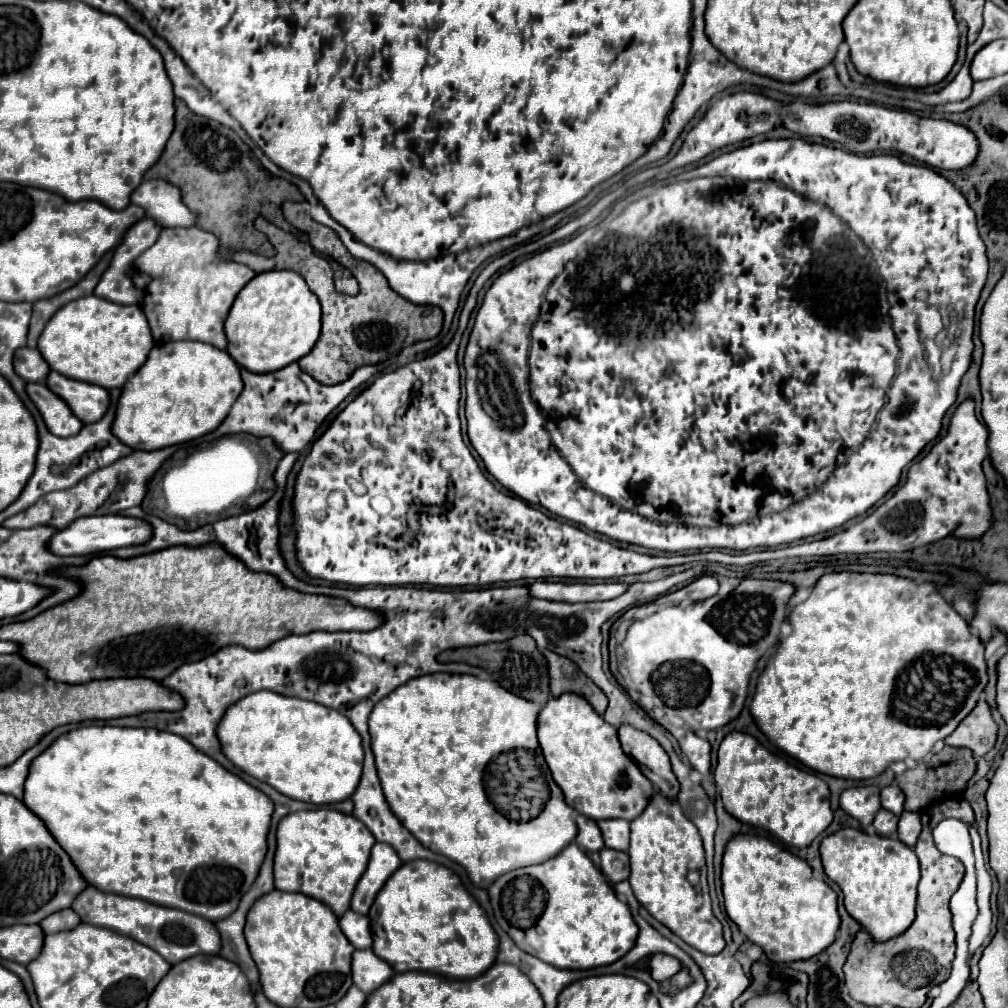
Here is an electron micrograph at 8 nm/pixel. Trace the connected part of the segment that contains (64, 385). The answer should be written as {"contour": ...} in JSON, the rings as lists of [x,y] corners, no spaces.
{"contour":[[[50,372],[44,382],[56,396],[60,396],[68,408],[72,408],[74,416],[84,424],[92,424],[104,416],[110,406],[108,392],[100,386],[66,378],[58,372]]]}

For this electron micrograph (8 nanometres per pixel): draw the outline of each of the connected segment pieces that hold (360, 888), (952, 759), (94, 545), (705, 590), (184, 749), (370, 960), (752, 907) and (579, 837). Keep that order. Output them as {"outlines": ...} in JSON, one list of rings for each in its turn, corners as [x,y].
{"outlines":[[[[376,842],[372,848],[372,860],[368,862],[366,872],[362,874],[362,878],[354,888],[350,908],[356,910],[358,914],[368,914],[374,902],[374,896],[380,892],[382,884],[400,868],[400,864],[402,862],[398,860],[398,854],[394,852],[394,848],[390,848],[388,844]]],[[[946,746],[946,748],[938,754],[938,760],[934,760],[934,762],[930,762],[930,764],[920,764],[918,768],[908,770],[908,772],[896,776],[896,784],[898,784],[898,786],[902,788],[902,792],[906,794],[906,810],[910,810],[910,812],[920,812],[920,810],[926,808],[928,804],[940,800],[940,796],[964,792],[966,782],[972,778],[974,772],[976,772],[976,760],[974,760],[974,756],[972,756],[972,750]]],[[[108,514],[108,516],[84,516],[68,524],[66,528],[58,530],[50,540],[48,540],[48,550],[54,552],[56,556],[82,556],[82,554],[98,554],[98,552],[108,552],[120,546],[130,546],[130,544],[142,544],[150,538],[152,528],[138,518],[128,518],[128,516],[118,516],[118,514]]],[[[702,576],[698,580],[694,580],[692,584],[672,592],[672,600],[706,600],[710,596],[714,596],[718,592],[718,580],[714,576]]],[[[84,726],[58,736],[30,764],[24,804],[46,822],[44,826],[66,848],[90,886],[182,908],[212,922],[230,916],[258,876],[274,810],[268,796],[198,752],[182,736],[120,726]]],[[[372,948],[354,950],[352,980],[364,994],[374,992],[374,988],[382,986],[386,980],[390,980],[390,976],[394,976],[394,970],[390,968],[390,964],[378,958]]],[[[732,836],[724,848],[720,878],[726,914],[750,942],[762,946],[772,962],[806,960],[822,952],[838,934],[836,892],[814,878],[806,860],[766,836]]],[[[578,814],[576,816],[576,826],[578,826],[578,834],[576,834],[576,844],[580,848],[584,848],[586,852],[600,852],[604,848],[604,840],[600,834],[600,828],[596,826],[594,820]]]]}

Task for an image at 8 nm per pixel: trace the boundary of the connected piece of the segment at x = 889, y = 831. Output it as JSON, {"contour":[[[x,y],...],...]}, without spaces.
{"contour":[[[878,810],[872,826],[874,826],[874,832],[880,834],[880,836],[894,836],[896,834],[896,824],[898,824],[898,816],[888,812],[888,810]]]}

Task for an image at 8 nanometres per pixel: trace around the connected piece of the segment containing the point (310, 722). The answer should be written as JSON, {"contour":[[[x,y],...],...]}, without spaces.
{"contour":[[[260,690],[260,692],[248,694],[226,708],[224,716],[220,718],[216,726],[216,736],[224,756],[234,766],[274,786],[278,792],[294,800],[302,800],[310,804],[342,802],[352,796],[362,776],[364,750],[360,744],[360,736],[350,724],[350,720],[346,720],[346,716],[342,716],[340,712],[310,700],[290,698],[272,690]]]}

